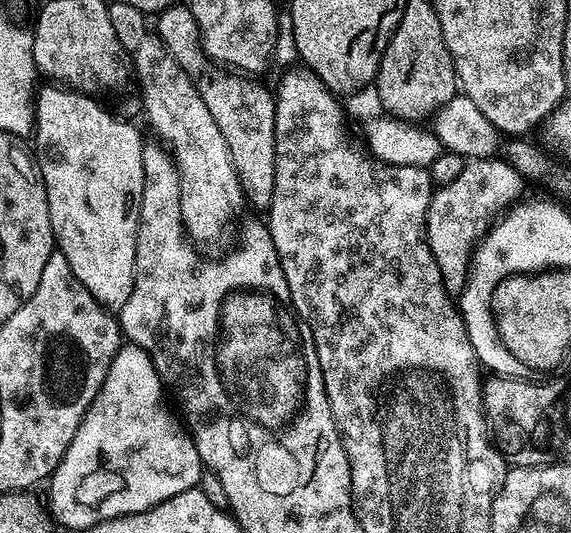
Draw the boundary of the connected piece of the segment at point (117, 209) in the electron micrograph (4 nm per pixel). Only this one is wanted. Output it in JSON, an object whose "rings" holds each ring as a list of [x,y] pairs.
{"rings":[[[47,86],[51,88],[40,87],[34,99],[35,102],[35,127],[33,132],[33,141],[35,140],[35,152],[33,156],[37,164],[37,171],[40,180],[45,186],[45,194],[49,202],[49,222],[53,226],[55,235],[56,249],[65,254],[69,261],[69,267],[72,268],[73,274],[93,294],[93,298],[104,308],[108,310],[118,310],[129,302],[129,294],[133,294],[133,278],[135,277],[135,247],[137,246],[137,234],[139,233],[139,211],[143,201],[143,149],[145,140],[139,137],[139,132],[131,124],[126,124],[123,120],[118,120],[115,116],[110,116],[102,108],[100,101],[94,96],[85,96],[82,92],[76,92],[66,86]]]}

